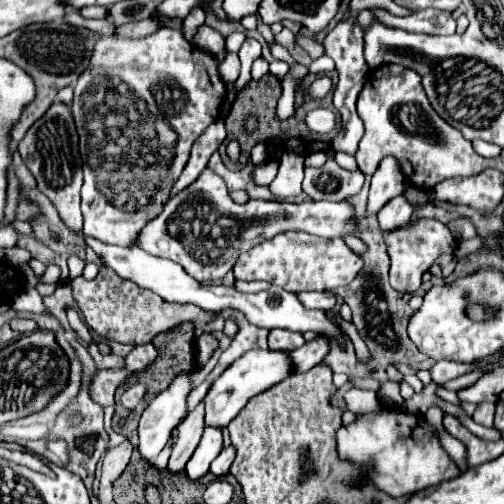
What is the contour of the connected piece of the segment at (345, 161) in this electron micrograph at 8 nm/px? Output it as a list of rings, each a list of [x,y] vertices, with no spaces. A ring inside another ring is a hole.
[[[336,152],[335,160],[342,168],[346,170],[355,171],[359,169],[355,157],[349,154]]]

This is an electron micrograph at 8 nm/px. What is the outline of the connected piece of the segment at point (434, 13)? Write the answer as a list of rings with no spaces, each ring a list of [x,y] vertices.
[[[427,8],[421,12],[415,12],[411,16],[399,18],[393,14],[387,14],[387,10],[371,10],[377,22],[391,26],[391,28],[403,28],[407,32],[421,32],[421,34],[455,34],[455,18],[451,12]]]

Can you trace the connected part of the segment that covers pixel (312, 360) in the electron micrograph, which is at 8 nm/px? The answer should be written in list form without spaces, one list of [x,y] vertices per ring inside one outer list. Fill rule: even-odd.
[[[319,336],[313,342],[305,342],[303,348],[289,352],[287,356],[291,358],[291,362],[295,362],[295,374],[301,374],[301,372],[307,372],[309,368],[313,368],[315,364],[319,364],[327,352],[329,352],[329,340]]]

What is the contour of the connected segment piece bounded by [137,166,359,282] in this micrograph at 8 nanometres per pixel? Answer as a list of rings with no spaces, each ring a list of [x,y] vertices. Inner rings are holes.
[[[207,166],[195,184],[175,194],[159,214],[139,234],[137,246],[145,252],[169,258],[185,268],[197,282],[213,282],[223,278],[241,252],[271,240],[273,236],[289,230],[303,230],[323,238],[345,238],[355,236],[359,220],[353,216],[355,206],[343,202],[269,202],[269,200],[247,200],[245,204],[233,202],[225,180]]]

